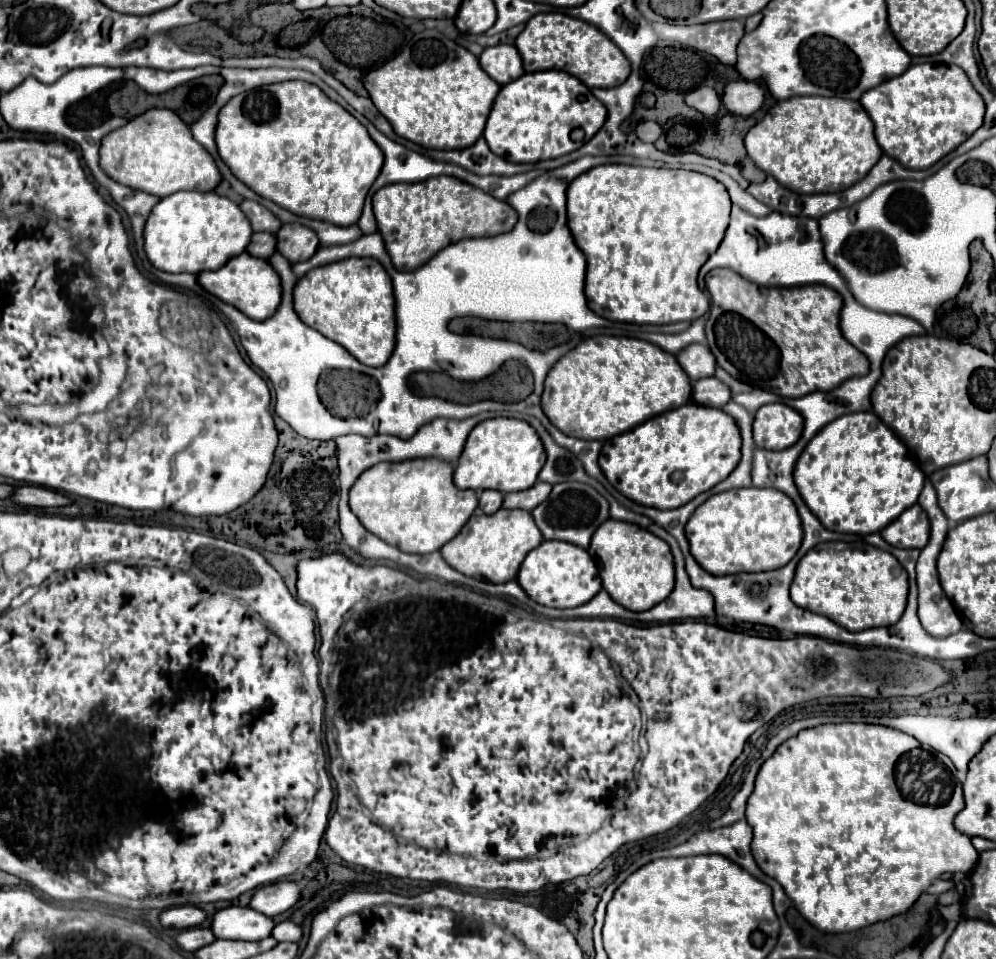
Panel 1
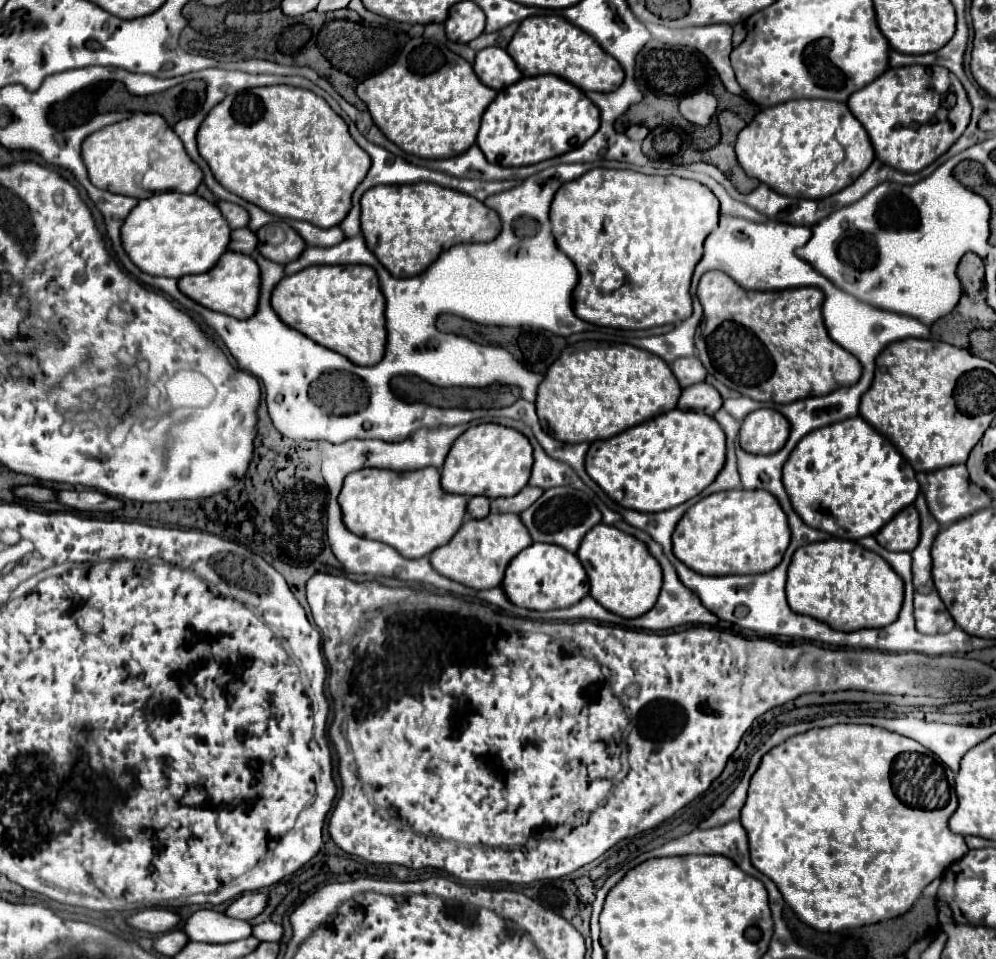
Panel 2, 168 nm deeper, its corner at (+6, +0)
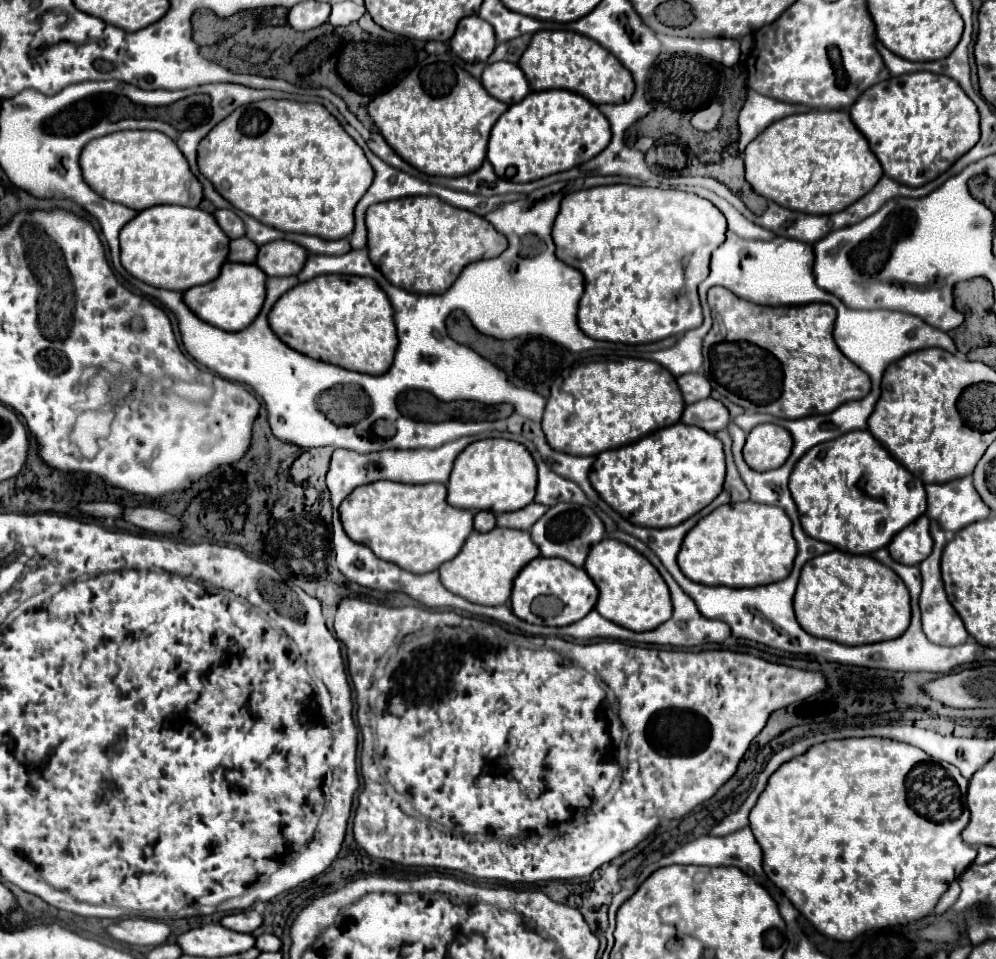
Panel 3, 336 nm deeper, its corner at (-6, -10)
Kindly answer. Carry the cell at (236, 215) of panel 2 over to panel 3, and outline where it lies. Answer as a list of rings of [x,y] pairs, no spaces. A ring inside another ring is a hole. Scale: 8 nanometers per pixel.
[[[214,210],[214,218],[228,238],[234,240],[244,236],[244,224],[232,210]]]

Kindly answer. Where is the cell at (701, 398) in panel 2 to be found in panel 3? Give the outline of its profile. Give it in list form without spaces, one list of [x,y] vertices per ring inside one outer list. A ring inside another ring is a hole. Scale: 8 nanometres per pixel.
[[[706,398],[686,406],[682,414],[682,422],[690,426],[698,426],[710,434],[716,434],[718,430],[724,430],[728,426],[730,414],[722,402],[714,398]]]

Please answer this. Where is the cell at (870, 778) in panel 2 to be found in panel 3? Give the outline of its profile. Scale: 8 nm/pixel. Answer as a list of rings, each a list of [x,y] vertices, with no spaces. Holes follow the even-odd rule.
[[[846,738],[846,740],[830,740],[816,744],[808,748],[804,754],[792,758],[790,762],[782,764],[768,780],[766,790],[760,794],[760,800],[756,802],[756,808],[750,812],[750,828],[756,836],[756,842],[760,844],[764,858],[764,872],[766,876],[790,898],[790,902],[802,910],[802,914],[828,938],[848,942],[858,936],[862,936],[868,930],[878,930],[886,926],[900,926],[916,922],[924,916],[928,916],[940,896],[948,890],[950,882],[960,876],[976,858],[976,848],[968,846],[962,840],[962,830],[966,828],[970,820],[970,812],[966,806],[966,786],[960,778],[958,770],[948,770],[944,764],[934,762],[926,752],[922,752],[916,746],[894,742],[888,738]]]

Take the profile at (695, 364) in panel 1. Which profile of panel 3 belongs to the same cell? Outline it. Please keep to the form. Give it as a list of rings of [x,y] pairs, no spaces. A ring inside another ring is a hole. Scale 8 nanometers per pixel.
[[[702,372],[696,374],[684,374],[678,380],[684,404],[694,404],[696,400],[704,400],[710,396],[710,384],[708,378]]]

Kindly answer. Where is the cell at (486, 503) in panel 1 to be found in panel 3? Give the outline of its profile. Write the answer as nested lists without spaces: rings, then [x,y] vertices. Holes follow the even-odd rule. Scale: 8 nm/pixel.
[[[478,512],[476,516],[474,516],[474,528],[478,530],[478,532],[488,532],[488,530],[492,530],[496,526],[496,516],[492,514],[492,512]]]

